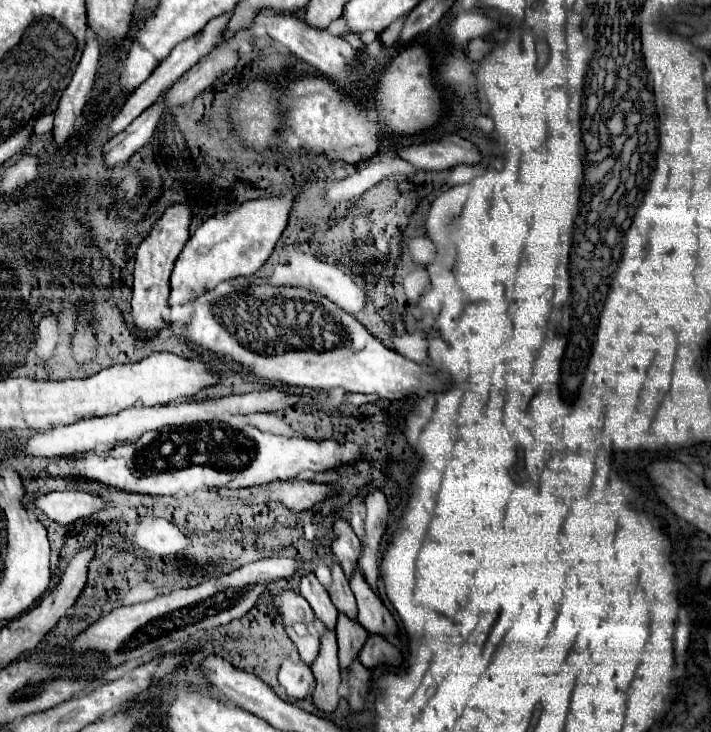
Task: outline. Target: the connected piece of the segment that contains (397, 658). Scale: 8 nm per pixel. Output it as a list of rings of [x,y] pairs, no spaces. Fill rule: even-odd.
[[[370,634],[358,660],[362,662],[362,666],[374,670],[382,664],[388,664],[388,666],[400,666],[402,664],[402,654],[396,646],[392,646],[388,640],[382,640],[380,636],[374,636]]]

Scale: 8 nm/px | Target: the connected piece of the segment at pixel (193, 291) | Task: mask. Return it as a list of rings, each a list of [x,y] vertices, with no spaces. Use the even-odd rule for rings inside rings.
[[[282,194],[272,198],[258,198],[238,206],[220,218],[208,218],[186,242],[182,254],[176,260],[174,272],[170,276],[170,296],[168,306],[184,306],[196,296],[210,292],[220,282],[240,276],[252,276],[272,254],[280,234],[288,224],[288,214],[294,194]]]

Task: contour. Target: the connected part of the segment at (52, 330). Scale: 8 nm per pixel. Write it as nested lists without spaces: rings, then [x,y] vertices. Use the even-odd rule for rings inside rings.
[[[44,314],[38,322],[38,338],[36,338],[36,348],[34,348],[40,362],[46,362],[54,356],[58,340],[60,340],[60,334],[58,334],[56,316]]]

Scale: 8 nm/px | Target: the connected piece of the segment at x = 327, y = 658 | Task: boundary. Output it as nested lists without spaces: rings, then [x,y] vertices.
[[[326,630],[322,636],[320,654],[316,662],[312,664],[312,674],[316,678],[316,688],[312,692],[312,704],[326,714],[334,712],[340,702],[338,686],[342,682],[342,672],[338,666],[336,634],[330,630]]]

